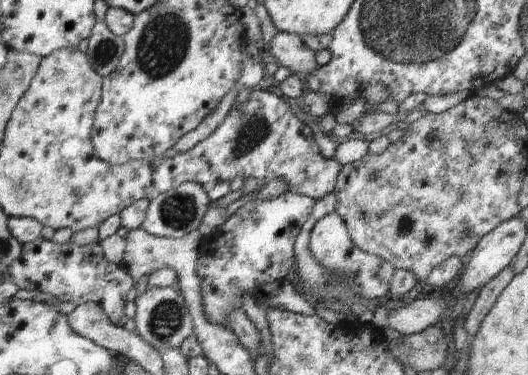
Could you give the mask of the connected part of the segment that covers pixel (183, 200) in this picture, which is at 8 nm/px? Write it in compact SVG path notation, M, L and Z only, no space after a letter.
M193 182L183 183L171 191L156 193L151 197L145 221L140 229L155 237L183 238L197 230L205 213L210 209L209 204L210 200L201 185Z

